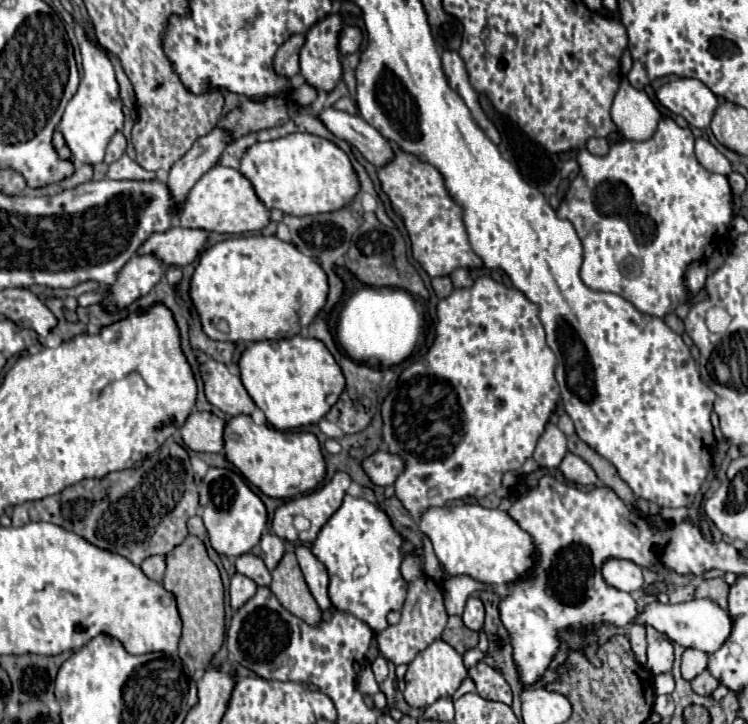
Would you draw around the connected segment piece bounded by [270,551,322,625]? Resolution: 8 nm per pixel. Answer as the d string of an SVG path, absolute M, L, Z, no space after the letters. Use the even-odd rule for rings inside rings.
M286 551L278 567L272 571L272 593L292 615L298 615L308 625L320 623L320 607L308 591L308 585L298 567L294 551Z

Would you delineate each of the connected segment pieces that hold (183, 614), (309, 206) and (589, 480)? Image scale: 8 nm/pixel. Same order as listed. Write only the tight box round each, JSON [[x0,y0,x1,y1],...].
[[162,535,224,671],[240,133,360,217],[560,453,598,485]]

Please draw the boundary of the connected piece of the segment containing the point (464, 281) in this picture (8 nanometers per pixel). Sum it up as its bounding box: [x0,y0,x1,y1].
[450,269,474,289]

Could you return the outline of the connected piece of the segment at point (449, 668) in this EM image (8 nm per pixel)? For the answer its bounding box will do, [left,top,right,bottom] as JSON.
[404,639,468,707]

